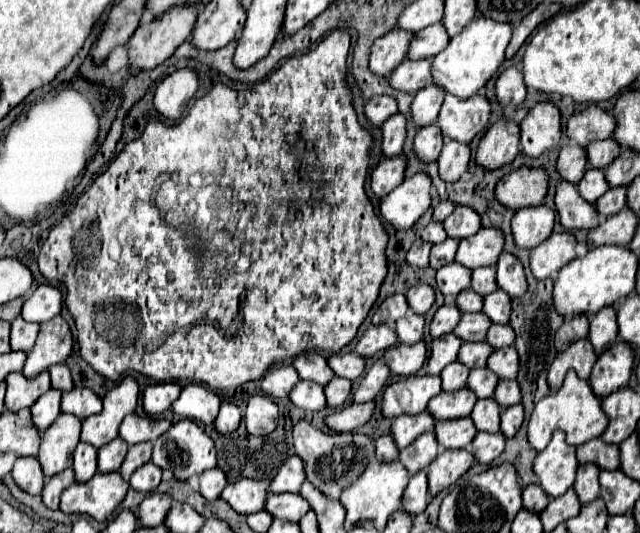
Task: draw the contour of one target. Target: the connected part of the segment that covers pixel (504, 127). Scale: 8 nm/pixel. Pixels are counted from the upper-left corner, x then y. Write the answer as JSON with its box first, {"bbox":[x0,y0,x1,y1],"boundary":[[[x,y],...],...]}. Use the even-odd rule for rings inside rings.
{"bbox":[475,121,519,169],"boundary":[[[497,121],[483,135],[475,161],[485,169],[497,169],[511,163],[519,153],[519,125],[513,121]]]}

